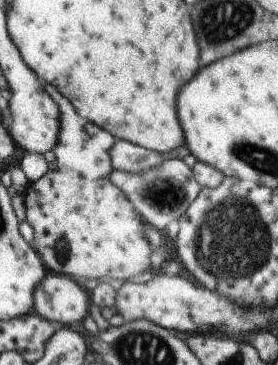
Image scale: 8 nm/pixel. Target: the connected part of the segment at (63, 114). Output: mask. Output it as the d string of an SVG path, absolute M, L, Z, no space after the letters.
M43 81L47 93L58 103L60 107L60 124L59 139L53 151L57 160L57 167L65 171L79 173L89 179L109 178L114 170L110 152L102 148L93 141L91 135L86 130L88 119L81 117L78 111L75 111L73 103L69 99L65 99L53 85Z

